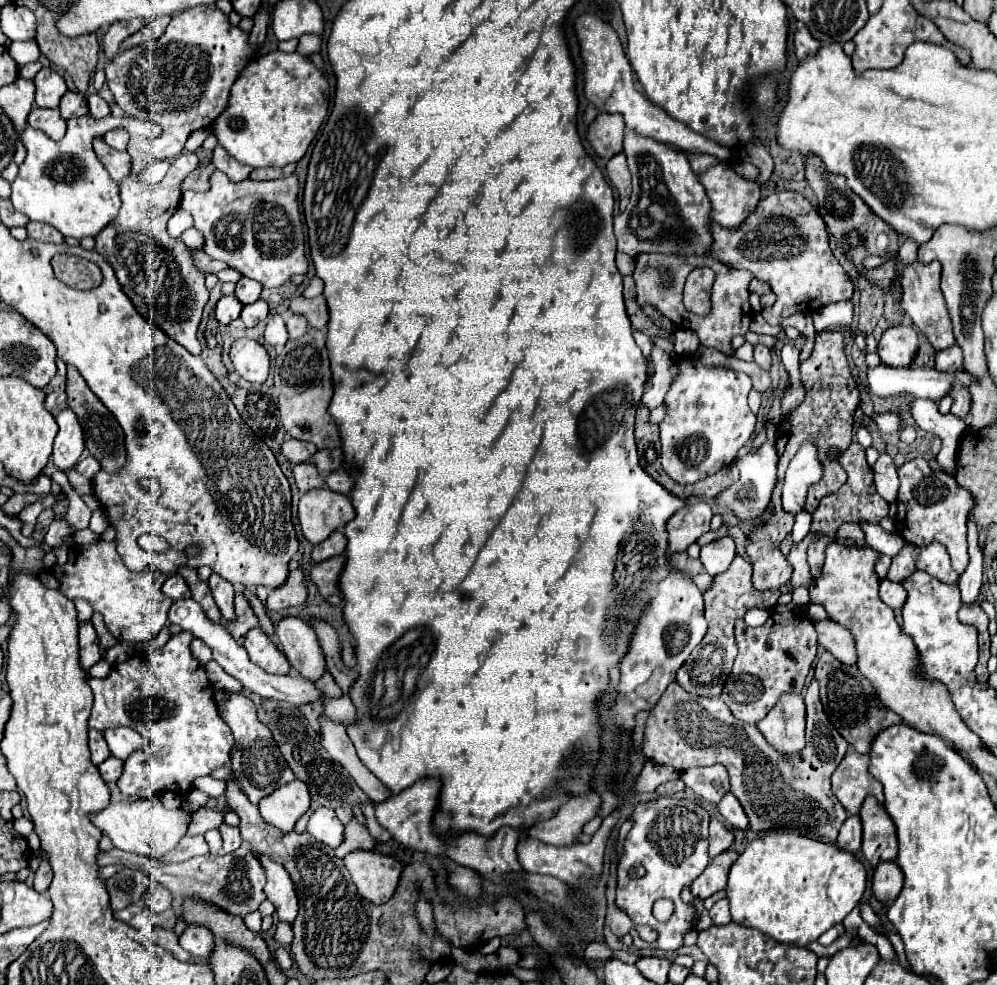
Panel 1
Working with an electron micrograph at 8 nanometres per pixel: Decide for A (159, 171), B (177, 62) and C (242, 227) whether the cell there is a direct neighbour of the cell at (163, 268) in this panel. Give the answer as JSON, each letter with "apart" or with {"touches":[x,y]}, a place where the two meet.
{"A":{"touches":[155,182]},"B":{"touches":[177,155]},"C":{"touches":[179,199]}}

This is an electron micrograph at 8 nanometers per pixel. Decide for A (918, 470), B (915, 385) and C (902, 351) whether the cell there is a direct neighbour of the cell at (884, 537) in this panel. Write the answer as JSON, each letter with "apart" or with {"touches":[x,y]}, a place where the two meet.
{"A":{"touches":[901,538]},"B":"apart","C":"apart"}

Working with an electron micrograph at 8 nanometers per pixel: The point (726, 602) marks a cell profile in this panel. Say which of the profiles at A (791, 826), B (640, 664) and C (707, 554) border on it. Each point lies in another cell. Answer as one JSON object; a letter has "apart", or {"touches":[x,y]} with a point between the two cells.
{"A":{"touches":[695,693]},"B":{"touches":[700,640]},"C":{"touches":[725,569]}}

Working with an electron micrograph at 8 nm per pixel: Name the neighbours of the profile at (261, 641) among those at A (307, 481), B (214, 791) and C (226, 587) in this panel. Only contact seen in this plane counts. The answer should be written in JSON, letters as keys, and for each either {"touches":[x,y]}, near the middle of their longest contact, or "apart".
{"A":"apart","B":"apart","C":"apart"}

